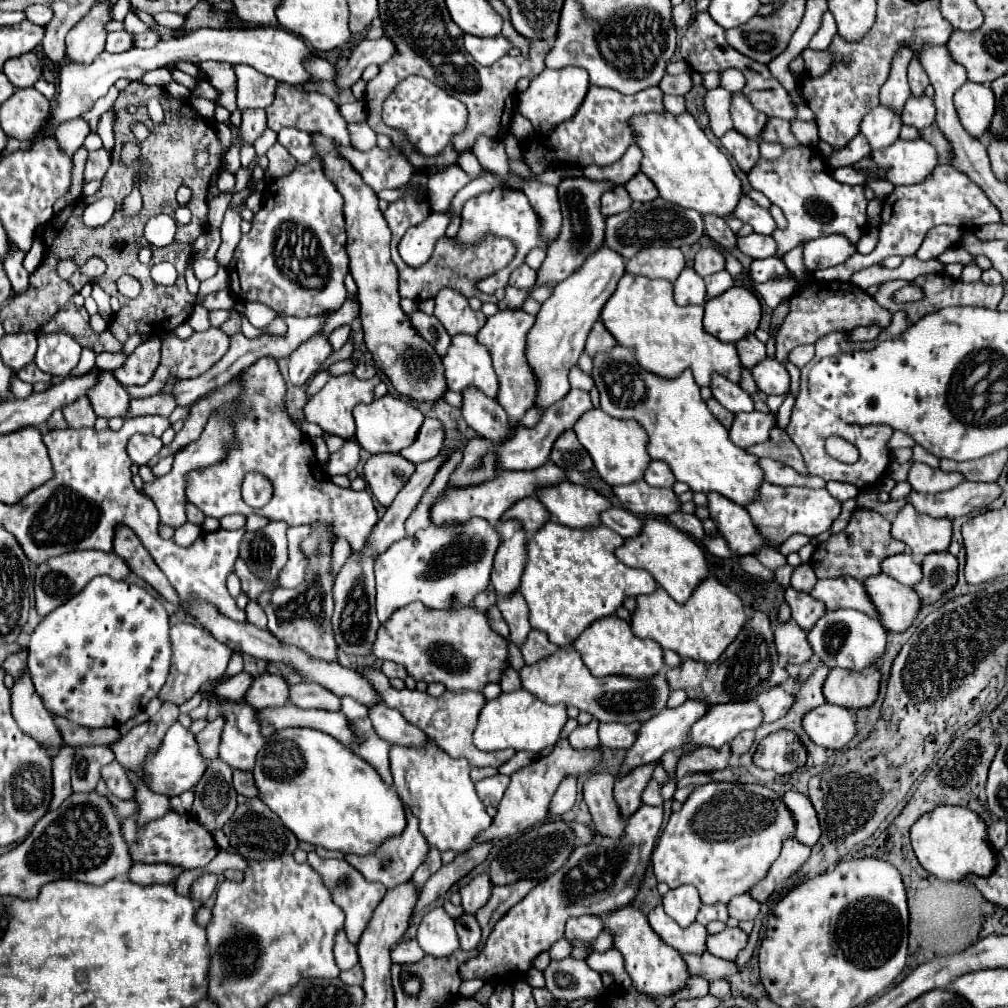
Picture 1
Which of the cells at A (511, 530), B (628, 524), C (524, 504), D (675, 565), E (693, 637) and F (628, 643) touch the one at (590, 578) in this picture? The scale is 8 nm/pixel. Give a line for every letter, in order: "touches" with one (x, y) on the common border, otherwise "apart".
A: touches (524, 563)
B: touches (612, 530)
C: touches (540, 527)
D: touches (633, 566)
E: touches (648, 593)
F: touches (590, 624)

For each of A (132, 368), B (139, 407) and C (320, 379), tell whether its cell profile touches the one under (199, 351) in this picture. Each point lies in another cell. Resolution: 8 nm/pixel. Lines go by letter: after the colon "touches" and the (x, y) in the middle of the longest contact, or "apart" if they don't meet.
A: touches (154, 371)
B: touches (159, 388)
C: apart

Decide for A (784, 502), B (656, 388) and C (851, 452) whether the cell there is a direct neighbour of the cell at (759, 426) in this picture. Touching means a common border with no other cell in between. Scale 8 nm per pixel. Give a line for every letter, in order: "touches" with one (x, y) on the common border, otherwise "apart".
A: apart
B: touches (734, 442)
C: apart

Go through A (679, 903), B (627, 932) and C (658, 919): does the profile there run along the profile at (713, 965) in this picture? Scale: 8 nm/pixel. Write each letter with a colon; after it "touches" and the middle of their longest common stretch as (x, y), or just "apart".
A: apart
B: touches (686, 965)
C: touches (695, 955)

